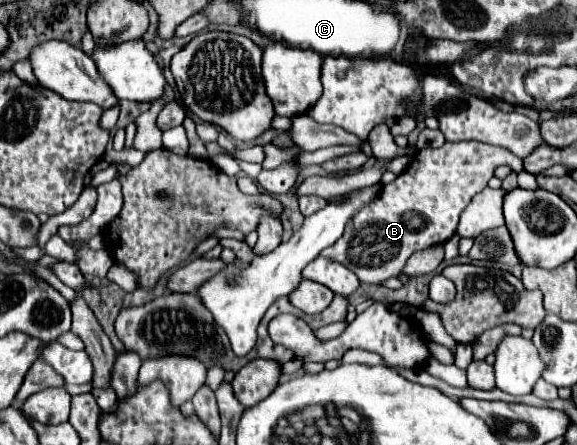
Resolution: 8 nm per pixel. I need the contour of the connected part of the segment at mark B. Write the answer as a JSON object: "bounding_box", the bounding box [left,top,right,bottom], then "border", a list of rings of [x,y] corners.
{"bounding_box":[321,140,523,284],"border":[[[473,140],[445,142],[441,148],[419,150],[407,170],[391,184],[385,184],[379,196],[351,218],[341,240],[321,254],[341,262],[367,284],[381,284],[387,278],[399,276],[413,252],[443,244],[455,234],[459,214],[487,186],[495,168],[501,164],[515,170],[523,168],[521,158],[509,150]]]}

